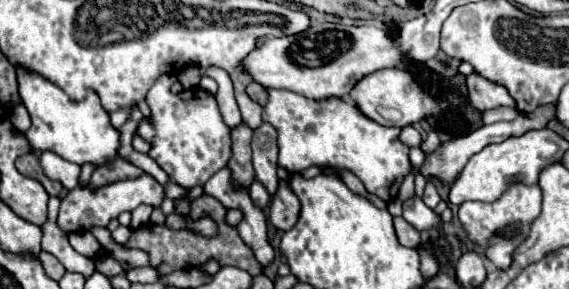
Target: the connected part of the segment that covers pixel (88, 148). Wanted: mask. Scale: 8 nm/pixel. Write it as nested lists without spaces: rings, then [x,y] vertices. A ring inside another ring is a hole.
[[[18,67],[16,73],[18,73],[18,91],[22,103],[32,117],[32,127],[24,133],[30,147],[38,151],[54,151],[76,165],[92,163],[100,167],[120,157],[118,155],[120,131],[110,123],[110,115],[102,107],[100,97],[96,95],[94,89],[90,89],[88,95],[76,103],[70,101],[66,93],[62,93],[62,89],[58,89],[54,83],[46,81],[44,77],[38,77],[36,73],[30,73],[22,67]]]

